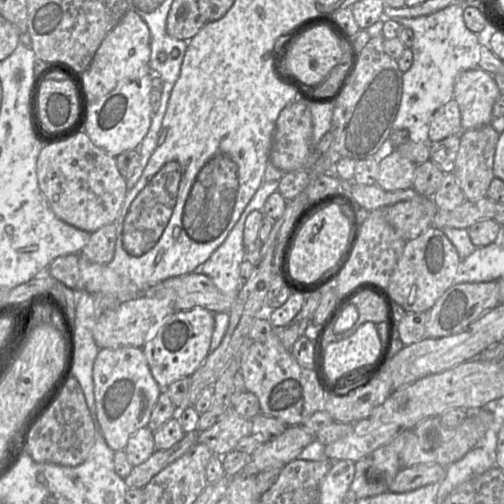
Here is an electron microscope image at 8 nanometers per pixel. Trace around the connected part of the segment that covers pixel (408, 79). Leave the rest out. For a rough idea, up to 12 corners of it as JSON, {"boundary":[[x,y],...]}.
{"boundary":[[464,5],[393,19],[413,31],[392,131],[429,144],[434,112],[478,68]]}

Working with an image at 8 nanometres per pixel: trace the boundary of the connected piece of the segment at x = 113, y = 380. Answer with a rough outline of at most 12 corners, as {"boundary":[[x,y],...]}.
{"boundary":[[102,348],[96,417],[124,450],[163,389],[142,348]]}

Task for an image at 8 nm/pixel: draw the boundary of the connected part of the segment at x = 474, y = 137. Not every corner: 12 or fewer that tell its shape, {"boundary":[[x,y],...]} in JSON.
{"boundary":[[460,133],[453,174],[468,201],[487,197],[499,135]]}

